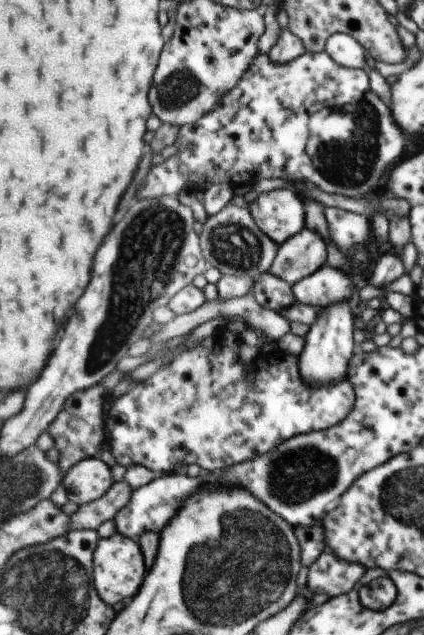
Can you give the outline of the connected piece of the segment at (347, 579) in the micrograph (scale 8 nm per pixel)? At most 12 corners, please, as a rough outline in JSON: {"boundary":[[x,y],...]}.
{"boundary":[[331,551],[308,566],[312,594],[346,593],[365,571]]}

